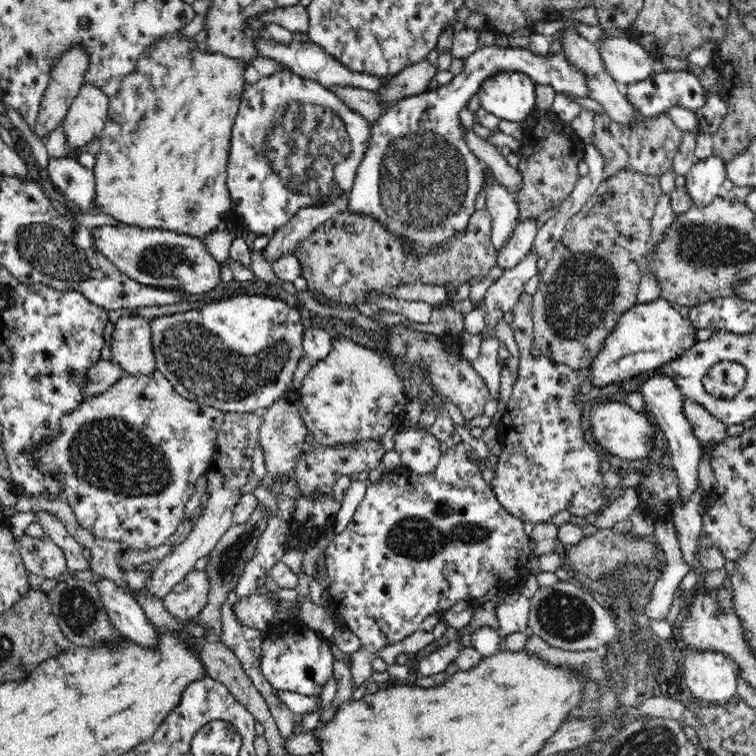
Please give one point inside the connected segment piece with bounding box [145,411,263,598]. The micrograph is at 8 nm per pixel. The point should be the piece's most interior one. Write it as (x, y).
(238, 436)

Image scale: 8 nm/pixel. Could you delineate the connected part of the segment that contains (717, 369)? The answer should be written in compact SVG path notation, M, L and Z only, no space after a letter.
M722 360L711 366L702 379L704 388L718 398L734 398L742 390L747 378L747 370L739 362Z

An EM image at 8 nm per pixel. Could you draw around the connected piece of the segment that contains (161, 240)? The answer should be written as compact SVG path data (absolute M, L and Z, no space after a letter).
M126 225L91 228L94 245L118 270L140 284L182 291L184 296L206 294L221 282L221 263L206 249L202 239L173 231L143 229Z

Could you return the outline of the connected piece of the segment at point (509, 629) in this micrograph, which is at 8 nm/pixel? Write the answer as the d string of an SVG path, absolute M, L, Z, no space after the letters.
M510 594L502 602L496 604L496 617L498 617L499 627L496 631L500 636L522 632L528 627L529 620L529 598L524 595Z

